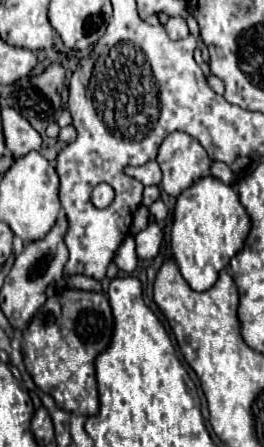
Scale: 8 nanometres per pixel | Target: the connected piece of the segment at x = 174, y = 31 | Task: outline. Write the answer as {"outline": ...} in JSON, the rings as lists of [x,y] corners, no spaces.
{"outline":[[[169,18],[169,22],[165,24],[165,30],[171,40],[179,40],[179,38],[189,36],[189,28],[183,18]]]}

